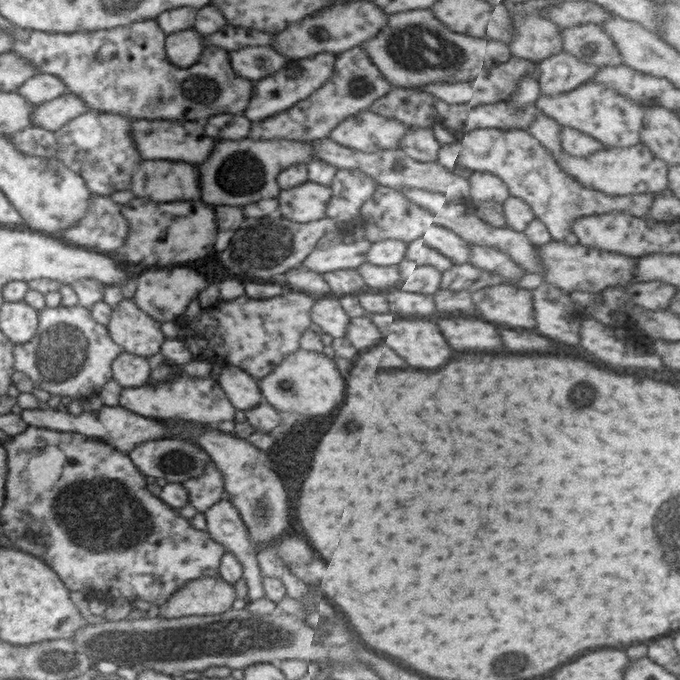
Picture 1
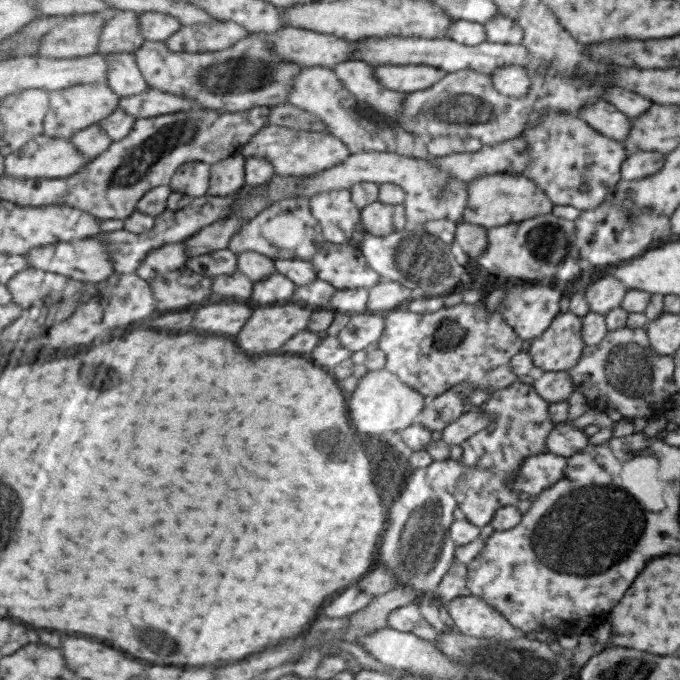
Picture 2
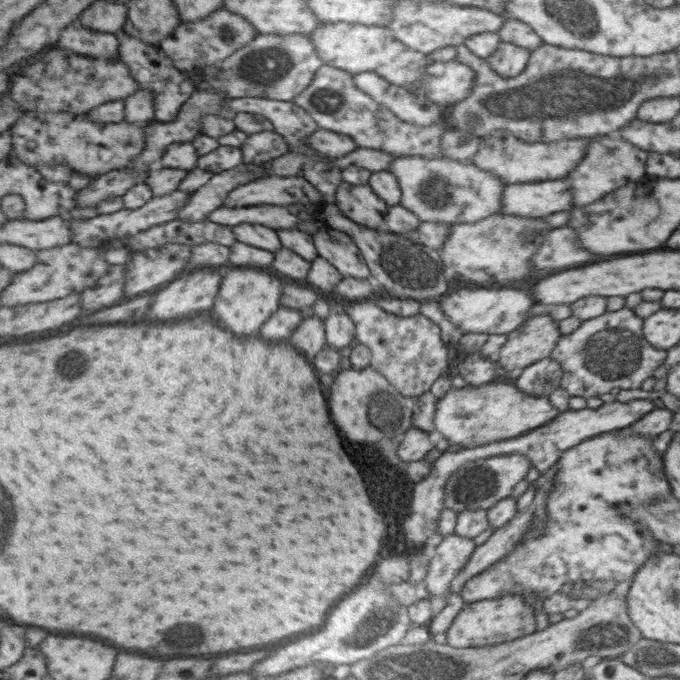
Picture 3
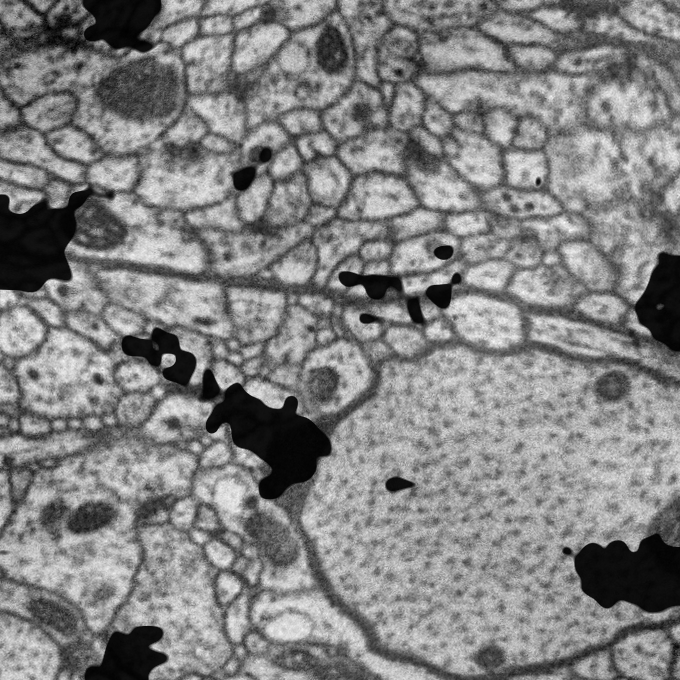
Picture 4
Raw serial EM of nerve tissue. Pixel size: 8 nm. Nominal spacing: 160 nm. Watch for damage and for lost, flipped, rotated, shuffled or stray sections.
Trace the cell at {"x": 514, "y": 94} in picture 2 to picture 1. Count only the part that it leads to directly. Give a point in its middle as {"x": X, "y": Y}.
{"x": 181, "y": 49}

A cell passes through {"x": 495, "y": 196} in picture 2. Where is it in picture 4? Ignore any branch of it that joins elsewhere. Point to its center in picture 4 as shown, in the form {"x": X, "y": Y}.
{"x": 118, "y": 173}

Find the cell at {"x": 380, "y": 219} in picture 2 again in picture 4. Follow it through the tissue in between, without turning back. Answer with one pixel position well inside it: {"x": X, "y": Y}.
{"x": 326, "y": 181}

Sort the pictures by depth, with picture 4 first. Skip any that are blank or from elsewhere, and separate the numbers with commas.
4, 3, 1, 2

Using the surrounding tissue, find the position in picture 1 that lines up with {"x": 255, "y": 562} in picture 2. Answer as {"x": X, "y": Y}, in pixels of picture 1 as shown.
{"x": 420, "y": 577}

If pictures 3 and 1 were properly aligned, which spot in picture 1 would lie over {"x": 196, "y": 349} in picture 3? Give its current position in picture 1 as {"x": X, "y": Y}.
{"x": 477, "y": 380}

